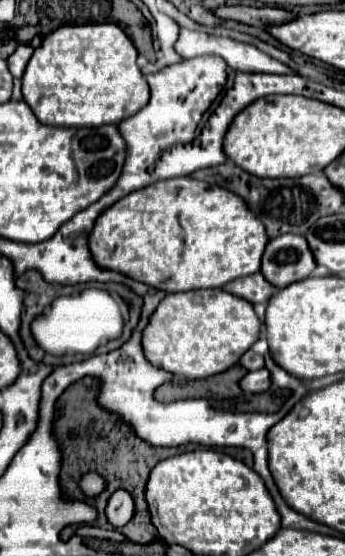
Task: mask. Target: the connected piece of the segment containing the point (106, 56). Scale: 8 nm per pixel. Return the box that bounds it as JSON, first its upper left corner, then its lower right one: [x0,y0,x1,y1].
[23,24,149,128]

